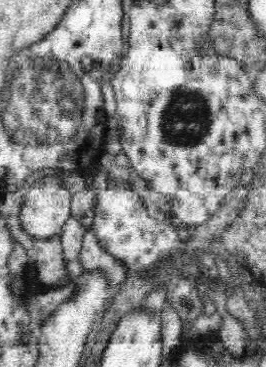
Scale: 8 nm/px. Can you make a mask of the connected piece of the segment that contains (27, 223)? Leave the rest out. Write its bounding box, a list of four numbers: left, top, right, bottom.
[19,176,71,239]

